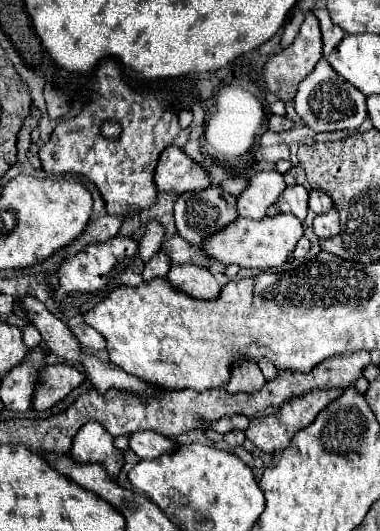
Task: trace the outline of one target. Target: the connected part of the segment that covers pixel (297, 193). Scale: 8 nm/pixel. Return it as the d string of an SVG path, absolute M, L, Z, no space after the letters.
M292 185L292 187L286 187L282 191L280 199L274 205L270 205L268 217L276 217L276 215L282 215L282 213L292 213L300 221L304 221L306 211L308 211L308 189L304 185Z

